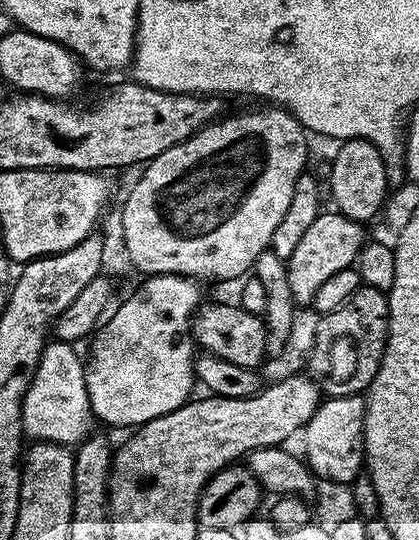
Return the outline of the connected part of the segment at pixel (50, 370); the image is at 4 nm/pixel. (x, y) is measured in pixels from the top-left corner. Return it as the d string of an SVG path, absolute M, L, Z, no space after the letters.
M53 340L46 343L36 376L21 405L22 433L28 439L75 446L83 442L92 431L93 417L86 388L86 365L76 350L68 342Z

